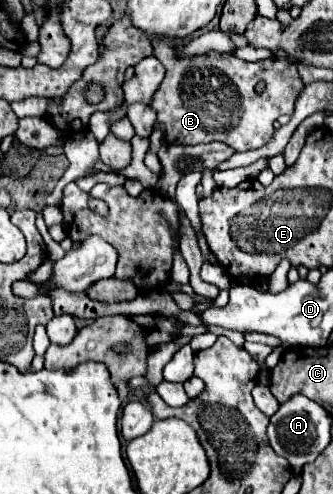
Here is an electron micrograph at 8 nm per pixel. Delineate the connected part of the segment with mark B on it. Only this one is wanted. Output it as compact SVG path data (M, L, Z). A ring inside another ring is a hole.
M153 40L153 52L167 68L167 74L153 94L151 108L157 114L157 128L161 128L167 144L201 144L201 142L225 142L237 152L265 146L273 138L273 122L293 112L303 82L297 68L281 58L267 58L257 62L245 62L235 56L209 52L195 58L177 60L173 48L163 40ZM265 80L265 92L257 94L253 86Z

